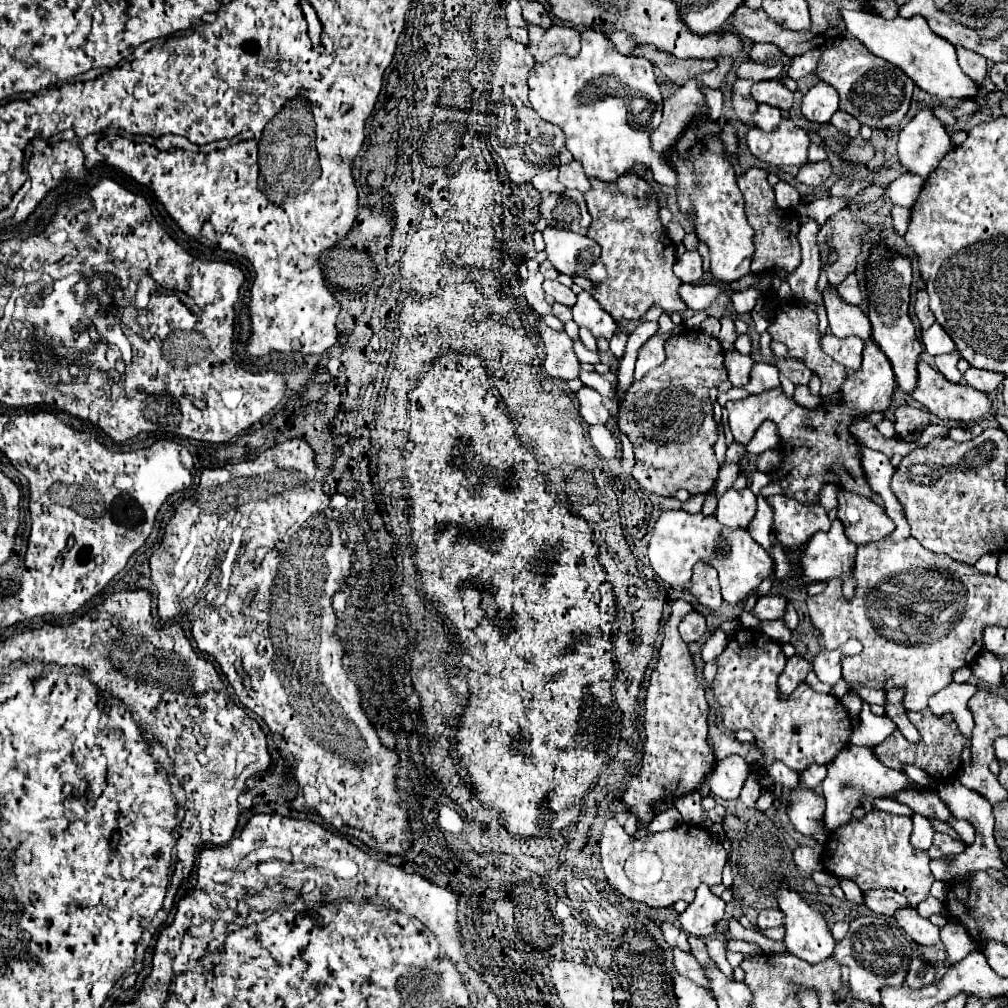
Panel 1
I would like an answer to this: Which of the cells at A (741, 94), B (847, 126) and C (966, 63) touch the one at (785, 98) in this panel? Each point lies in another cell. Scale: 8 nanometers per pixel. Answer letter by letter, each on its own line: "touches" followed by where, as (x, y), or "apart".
A: touches (752, 95)
B: apart
C: apart

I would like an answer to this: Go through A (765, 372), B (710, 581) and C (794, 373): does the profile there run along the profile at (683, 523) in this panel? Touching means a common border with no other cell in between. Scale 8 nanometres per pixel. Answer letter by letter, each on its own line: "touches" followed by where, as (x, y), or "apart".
A: apart
B: touches (714, 569)
C: apart

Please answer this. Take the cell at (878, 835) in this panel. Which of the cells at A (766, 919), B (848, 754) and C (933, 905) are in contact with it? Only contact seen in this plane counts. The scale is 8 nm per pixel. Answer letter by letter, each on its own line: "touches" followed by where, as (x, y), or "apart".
A: apart
B: touches (842, 825)
C: touches (922, 901)

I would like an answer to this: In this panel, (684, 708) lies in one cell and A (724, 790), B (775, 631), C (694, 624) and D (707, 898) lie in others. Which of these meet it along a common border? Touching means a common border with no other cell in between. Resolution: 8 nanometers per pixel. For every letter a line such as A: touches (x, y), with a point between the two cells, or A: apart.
A: touches (712, 770)
B: apart
C: touches (678, 628)
D: apart

